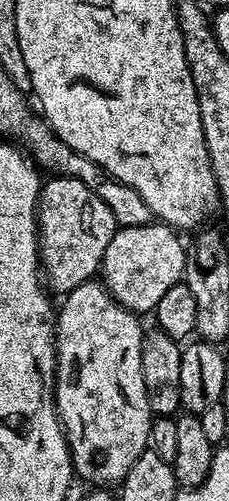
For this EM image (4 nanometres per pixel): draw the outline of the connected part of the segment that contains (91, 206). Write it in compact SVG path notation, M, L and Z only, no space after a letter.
M54 178L42 184L37 204L37 227L41 232L41 263L50 290L66 293L88 282L94 276L91 274L100 270L113 229L99 220L96 192L90 191L80 179Z

